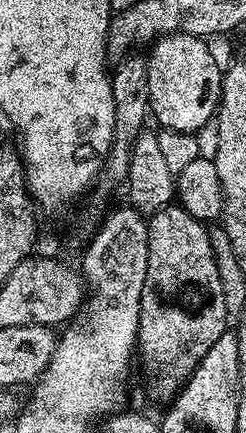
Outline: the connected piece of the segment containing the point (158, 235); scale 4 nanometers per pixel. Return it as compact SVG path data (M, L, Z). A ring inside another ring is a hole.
M176 203L152 213L147 223L147 278L143 282L137 343L140 359L141 356L145 359L145 368L149 371L150 394L157 400L169 402L189 381L189 375L203 354L215 346L215 338L226 332L225 320L230 319L230 314L227 302L223 302L223 282L219 278L219 266L209 241L209 228Z

